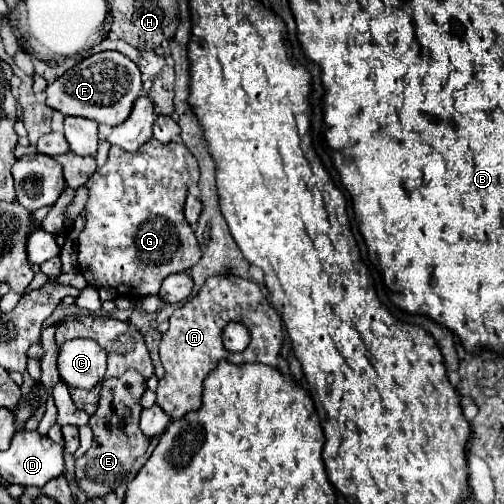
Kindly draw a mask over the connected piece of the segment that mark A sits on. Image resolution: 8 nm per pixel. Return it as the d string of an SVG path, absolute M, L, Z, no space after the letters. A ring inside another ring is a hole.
M211 276L197 296L177 308L169 318L169 330L159 344L159 356L165 368L165 376L157 386L157 404L173 418L183 418L187 412L201 406L201 390L205 376L217 368L221 360L233 364L263 362L277 366L277 354L283 342L283 322L277 310L269 304L259 284L239 276ZM227 322L243 322L251 332L251 342L243 352L229 352L223 346L221 332Z

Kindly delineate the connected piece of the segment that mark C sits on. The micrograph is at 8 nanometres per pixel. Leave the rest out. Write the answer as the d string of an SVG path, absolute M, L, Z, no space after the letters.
M89 338L67 340L59 348L59 378L71 388L91 390L105 378L107 370L107 352Z

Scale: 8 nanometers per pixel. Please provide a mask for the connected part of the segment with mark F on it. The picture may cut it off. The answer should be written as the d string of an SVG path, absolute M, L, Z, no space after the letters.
M107 50L81 60L59 80L49 84L45 94L47 94L47 106L51 106L53 110L91 118L107 126L119 126L129 118L141 88L143 88L143 82L141 82L141 72L137 64L133 64L133 60L129 60L125 54Z

